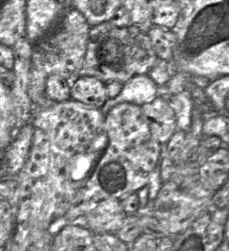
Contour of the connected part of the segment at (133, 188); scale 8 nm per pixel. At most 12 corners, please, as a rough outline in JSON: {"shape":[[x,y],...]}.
{"shape":[[141,106],[106,115],[108,145],[57,227],[148,185],[160,157]]}

